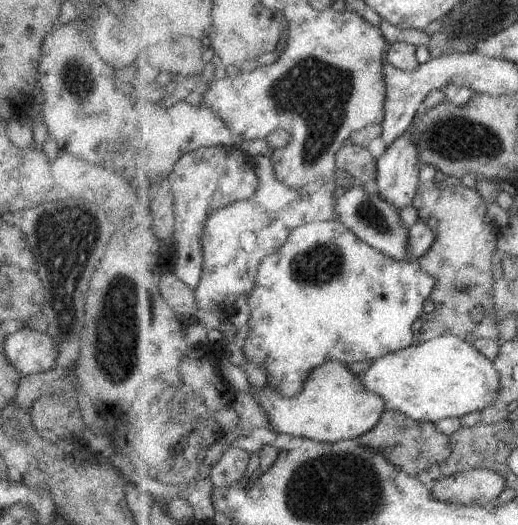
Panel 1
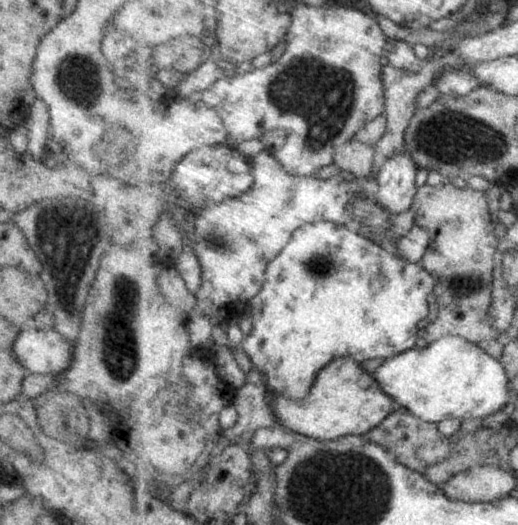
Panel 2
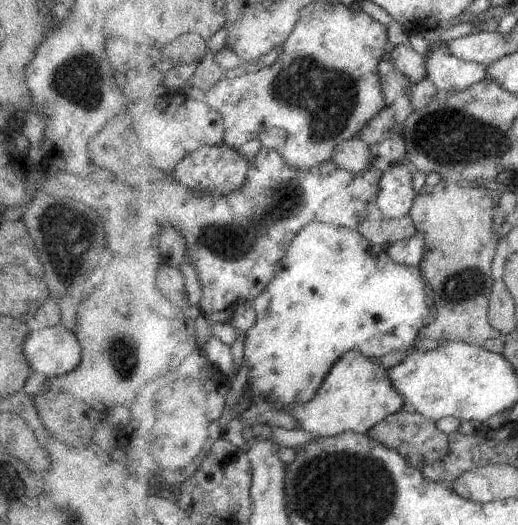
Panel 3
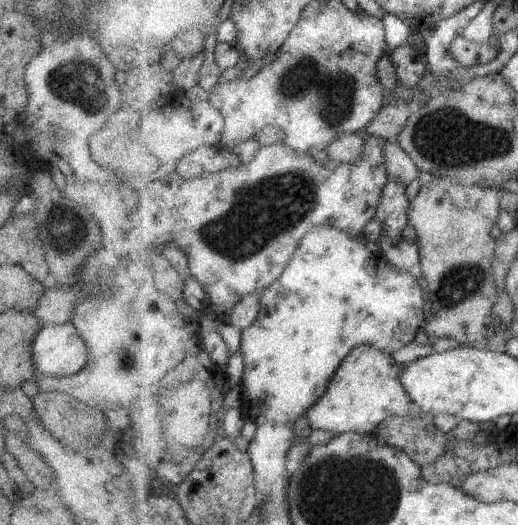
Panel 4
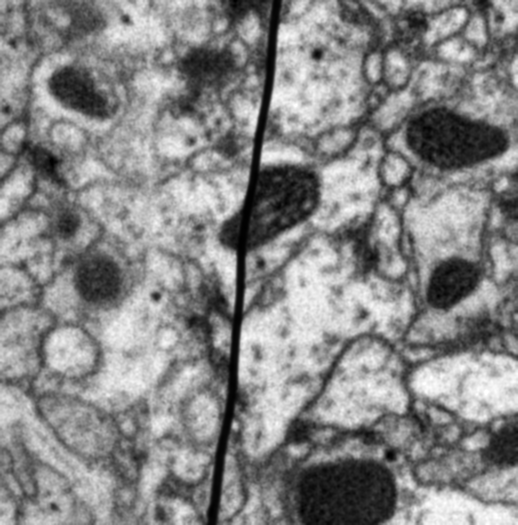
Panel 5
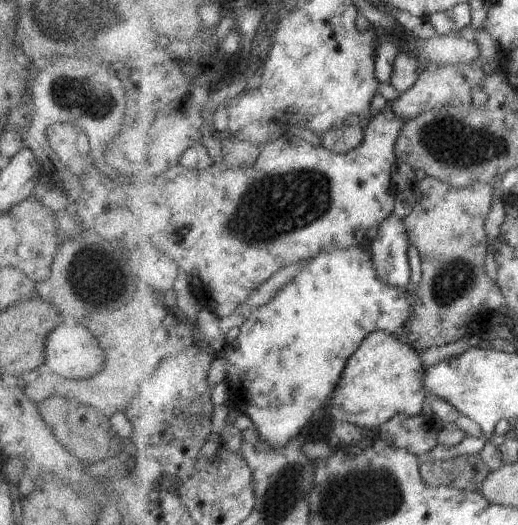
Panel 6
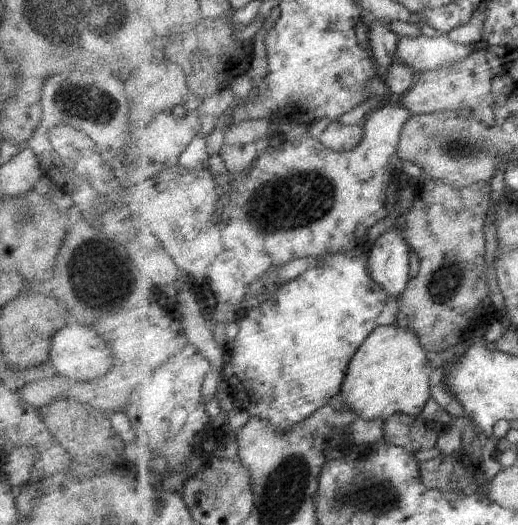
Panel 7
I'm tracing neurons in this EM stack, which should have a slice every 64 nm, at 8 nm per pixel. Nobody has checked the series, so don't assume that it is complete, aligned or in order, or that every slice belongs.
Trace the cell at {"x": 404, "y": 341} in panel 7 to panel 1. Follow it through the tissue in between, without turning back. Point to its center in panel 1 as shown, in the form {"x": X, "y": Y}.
{"x": 334, "y": 407}

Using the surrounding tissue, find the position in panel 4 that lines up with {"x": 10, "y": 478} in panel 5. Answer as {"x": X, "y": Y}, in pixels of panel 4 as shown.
{"x": 6, "y": 477}

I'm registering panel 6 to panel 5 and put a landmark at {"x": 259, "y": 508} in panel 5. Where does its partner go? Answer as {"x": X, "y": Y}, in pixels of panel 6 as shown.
{"x": 270, "y": 510}

